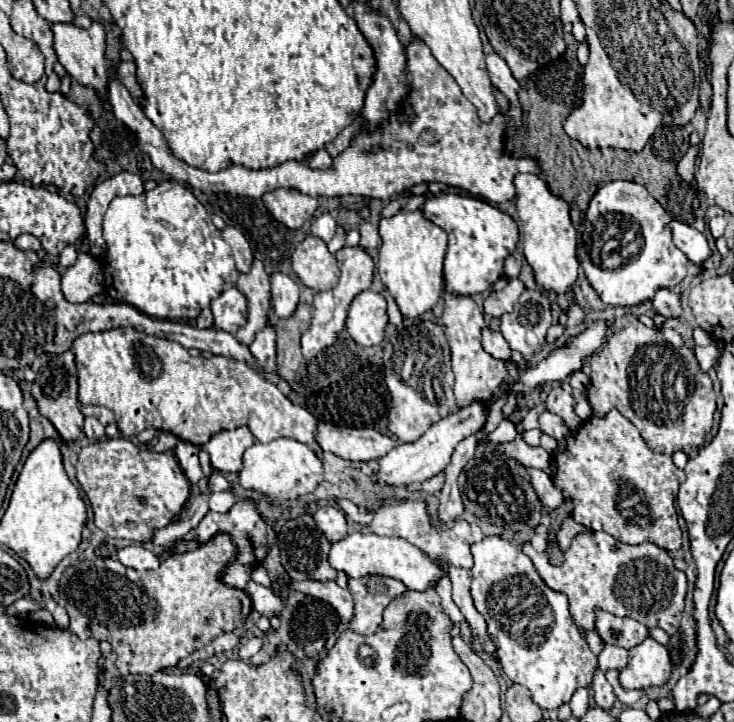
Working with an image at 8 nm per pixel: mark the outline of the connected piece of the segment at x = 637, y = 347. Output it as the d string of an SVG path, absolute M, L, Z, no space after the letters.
M634 320L610 336L604 350L592 356L590 366L592 386L588 390L588 402L594 414L602 416L616 408L640 430L652 452L672 454L682 450L690 456L704 446L712 430L716 392L708 372L700 370L694 352L678 342L678 332L670 328L652 330L640 320Z

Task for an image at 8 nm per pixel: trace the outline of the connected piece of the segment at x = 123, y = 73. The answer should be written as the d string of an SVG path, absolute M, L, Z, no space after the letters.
M120 62L118 64L118 78L130 90L132 98L144 98L144 90L136 80L136 64L134 62Z

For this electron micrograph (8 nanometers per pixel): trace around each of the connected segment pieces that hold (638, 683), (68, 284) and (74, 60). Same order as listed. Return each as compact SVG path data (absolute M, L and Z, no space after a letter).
M646 638L628 654L628 664L620 670L620 686L624 690L662 686L672 674L668 648L654 638Z
M80 252L76 264L62 274L62 294L68 302L82 304L102 292L102 282L104 274L100 262Z
M92 22L92 26L86 28L78 28L74 24L52 24L50 26L52 34L54 34L54 50L58 54L58 62L66 68L66 72L78 80L84 86L92 86L98 94L106 94L106 84L108 84L108 64L104 58L104 26L100 22Z

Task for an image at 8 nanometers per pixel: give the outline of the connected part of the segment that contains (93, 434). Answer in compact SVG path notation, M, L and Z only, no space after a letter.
M85 417L83 431L86 432L90 442L104 438L104 430L105 427L95 417Z

